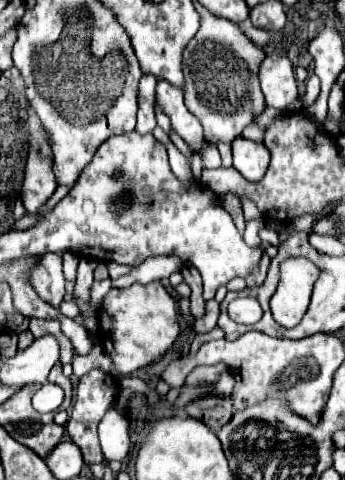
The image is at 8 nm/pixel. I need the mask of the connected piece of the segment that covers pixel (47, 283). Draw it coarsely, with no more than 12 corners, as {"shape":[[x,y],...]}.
{"shape":[[46,253],[30,273],[44,301],[58,307],[66,295],[62,257]]}

